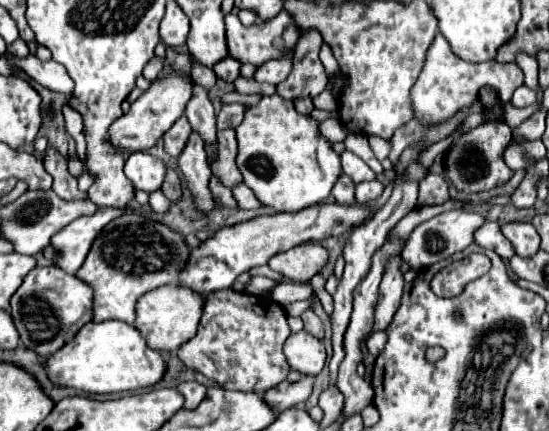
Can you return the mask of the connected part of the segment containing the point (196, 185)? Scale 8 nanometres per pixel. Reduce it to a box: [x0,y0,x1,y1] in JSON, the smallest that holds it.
[178,132,214,214]

